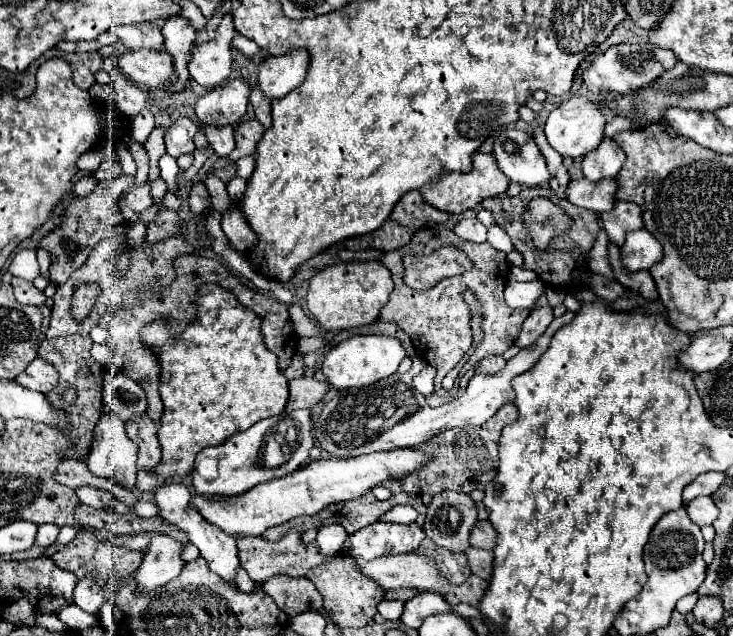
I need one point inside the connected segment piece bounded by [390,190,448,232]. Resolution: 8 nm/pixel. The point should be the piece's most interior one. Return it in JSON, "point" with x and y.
{"point":[412,210]}

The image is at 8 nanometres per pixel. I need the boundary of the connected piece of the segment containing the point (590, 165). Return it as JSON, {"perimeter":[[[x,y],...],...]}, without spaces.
{"perimeter":[[[604,138],[596,150],[584,156],[582,172],[592,182],[608,176],[616,176],[624,164],[624,158],[626,154],[622,152],[622,148],[612,138]]]}

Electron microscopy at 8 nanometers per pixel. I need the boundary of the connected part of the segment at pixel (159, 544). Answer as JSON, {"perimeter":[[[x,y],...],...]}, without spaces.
{"perimeter":[[[162,534],[152,536],[148,554],[136,572],[136,584],[138,584],[136,592],[138,594],[150,592],[176,578],[184,566],[180,558],[182,550],[184,546],[178,546],[172,538],[166,538]]]}

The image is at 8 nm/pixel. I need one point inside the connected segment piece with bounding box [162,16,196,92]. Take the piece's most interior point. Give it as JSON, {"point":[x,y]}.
{"point":[179,36]}

